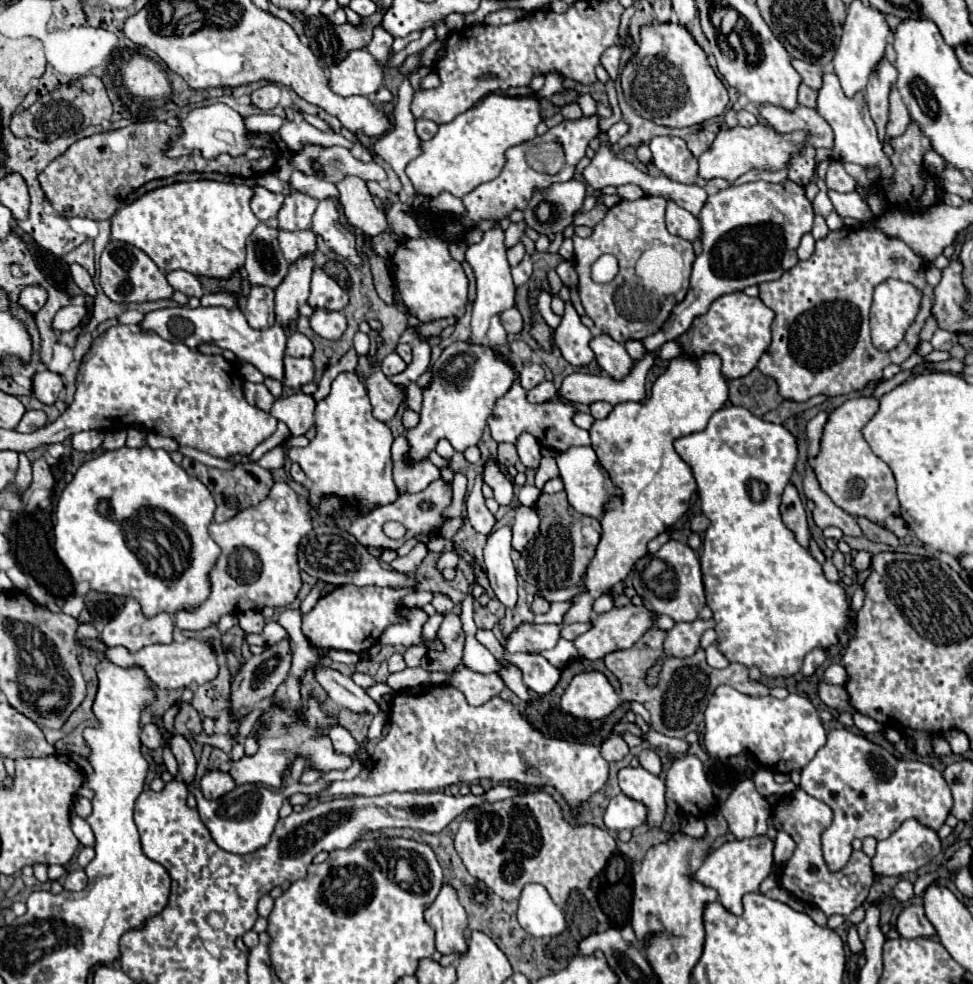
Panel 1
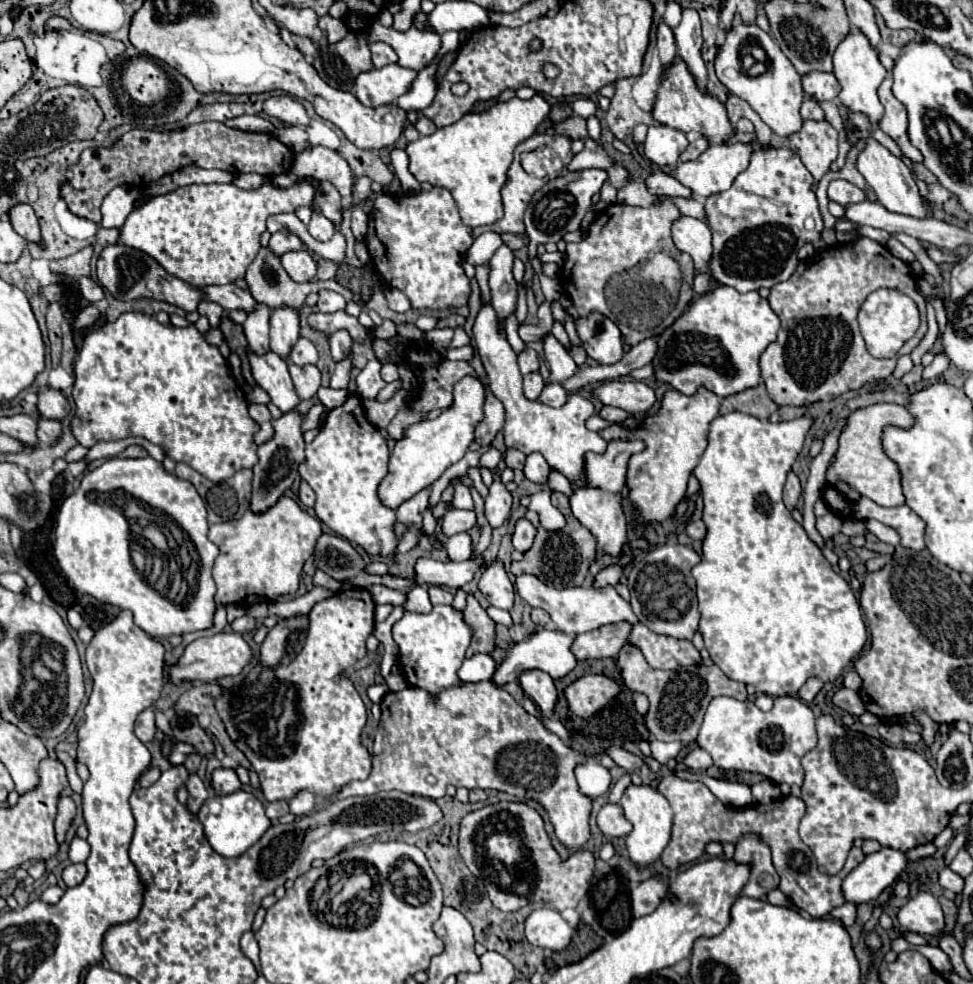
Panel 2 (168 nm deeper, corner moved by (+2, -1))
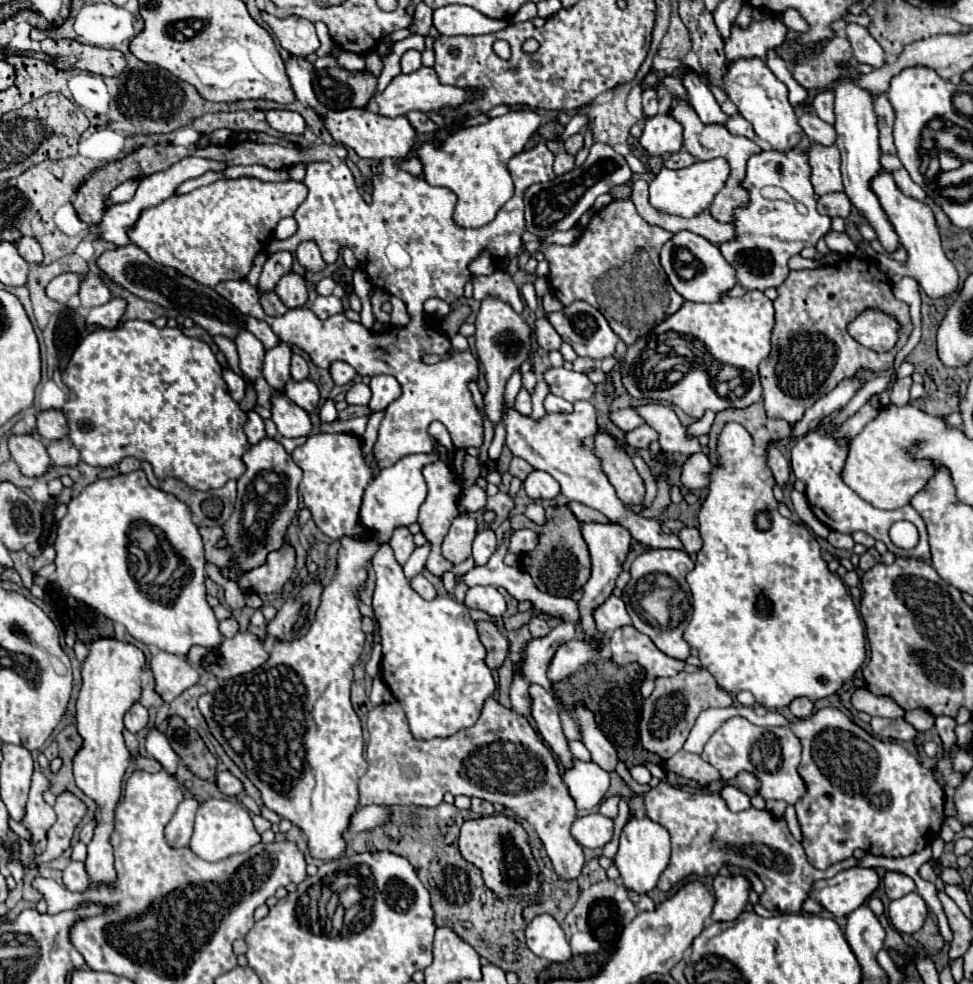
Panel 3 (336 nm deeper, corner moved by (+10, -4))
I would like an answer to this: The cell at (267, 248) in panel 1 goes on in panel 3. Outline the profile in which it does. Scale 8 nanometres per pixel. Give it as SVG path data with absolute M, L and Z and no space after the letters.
M274 292L262 294L262 296L260 296L260 304L262 304L262 308L264 308L264 312L266 312L268 316L282 316L282 314L288 310Z

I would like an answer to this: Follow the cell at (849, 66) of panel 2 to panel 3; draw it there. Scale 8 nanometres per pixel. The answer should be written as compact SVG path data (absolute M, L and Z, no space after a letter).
M846 68L844 78L840 78L836 82L836 132L838 132L838 140L836 146L842 154L842 178L844 178L844 192L850 198L850 202L854 204L854 208L860 212L860 216L866 218L866 222L870 224L870 228L876 232L882 248L892 254L898 250L900 246L900 238L892 226L892 222L888 220L886 212L882 210L878 196L870 190L870 182L874 176L878 176L882 172L880 166L880 146L878 146L878 128L876 128L876 112L872 108L872 96L868 90L858 88L856 84L852 84L852 72L850 68Z

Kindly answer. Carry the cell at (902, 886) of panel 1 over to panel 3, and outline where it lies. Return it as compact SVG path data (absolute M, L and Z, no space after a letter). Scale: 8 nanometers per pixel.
M886 872L886 876L884 876L884 890L886 890L890 900L896 900L896 898L902 898L904 894L908 894L908 892L914 892L916 884L906 874Z

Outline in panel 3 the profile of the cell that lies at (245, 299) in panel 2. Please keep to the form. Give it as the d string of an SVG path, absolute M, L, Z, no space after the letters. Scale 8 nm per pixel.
M246 318L246 328L264 344L266 350L274 348L280 344L280 338L270 330L270 326L262 320L256 320L256 318Z

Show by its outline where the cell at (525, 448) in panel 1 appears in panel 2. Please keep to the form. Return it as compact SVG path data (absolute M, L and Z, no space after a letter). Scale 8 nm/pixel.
M530 453L526 455L526 463L524 463L524 475L534 481L534 483L546 483L550 465L546 463L546 459L538 453Z

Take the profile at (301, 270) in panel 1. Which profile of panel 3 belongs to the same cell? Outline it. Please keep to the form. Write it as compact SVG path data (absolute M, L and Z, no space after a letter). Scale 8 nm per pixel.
M280 342L276 348L266 352L264 378L272 390L284 392L286 382L290 380L290 356L292 356L292 350L284 342Z

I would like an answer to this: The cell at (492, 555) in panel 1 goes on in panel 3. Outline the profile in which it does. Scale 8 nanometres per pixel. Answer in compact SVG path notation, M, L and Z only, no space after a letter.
M472 586L466 592L464 606L484 610L486 614L492 614L496 618L500 618L506 612L506 600L494 586Z

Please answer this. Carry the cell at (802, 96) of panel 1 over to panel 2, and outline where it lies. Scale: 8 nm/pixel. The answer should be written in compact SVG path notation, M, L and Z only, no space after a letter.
M808 97L804 99L800 113L802 113L802 119L814 119L814 121L822 121L822 119L824 119L824 111L822 111L822 107L818 105L818 101L808 99Z

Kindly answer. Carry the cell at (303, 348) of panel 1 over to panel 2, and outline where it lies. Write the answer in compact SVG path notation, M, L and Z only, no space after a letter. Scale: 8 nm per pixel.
M300 337L300 339L296 341L296 345L292 347L292 351L290 351L290 361L292 361L292 363L296 363L296 365L316 363L316 361L318 361L316 347L314 347L308 339Z

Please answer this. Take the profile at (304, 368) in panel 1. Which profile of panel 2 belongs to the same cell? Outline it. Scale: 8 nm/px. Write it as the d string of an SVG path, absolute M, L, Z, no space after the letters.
M288 363L296 393L300 399L310 399L316 395L318 387L320 387L320 371L316 365L306 365L306 367L298 367L296 363Z

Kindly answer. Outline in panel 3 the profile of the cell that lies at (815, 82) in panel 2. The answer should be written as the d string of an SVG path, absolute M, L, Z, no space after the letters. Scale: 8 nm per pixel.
M822 92L814 98L814 110L816 114L828 122L834 124L834 94L832 92Z

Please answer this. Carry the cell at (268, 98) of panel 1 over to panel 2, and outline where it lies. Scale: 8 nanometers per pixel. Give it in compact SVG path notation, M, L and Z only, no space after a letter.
M290 95L268 97L264 101L264 113L270 117L278 117L280 121L284 121L288 125L308 125L310 123L302 103Z

